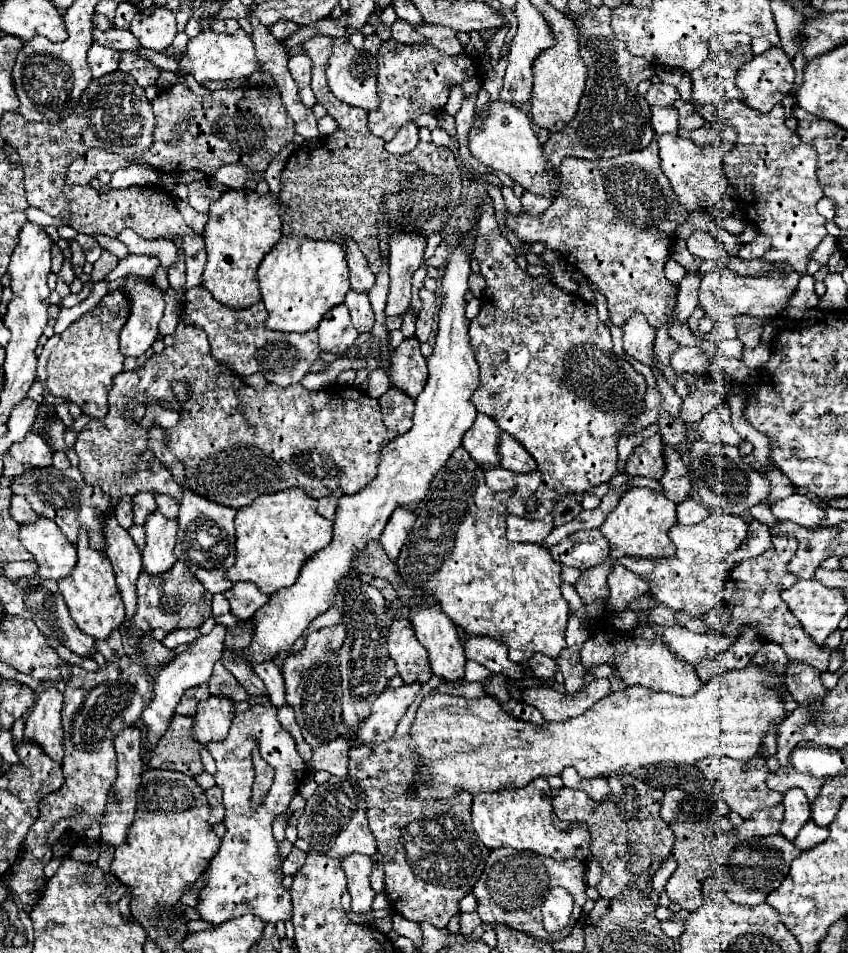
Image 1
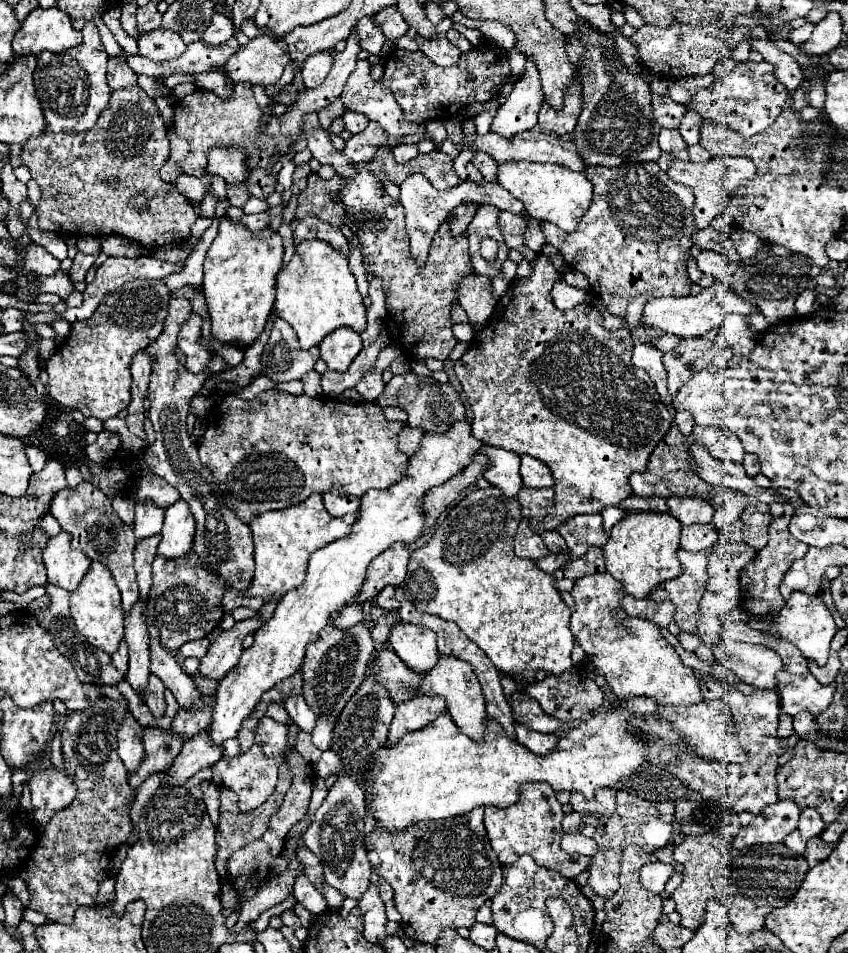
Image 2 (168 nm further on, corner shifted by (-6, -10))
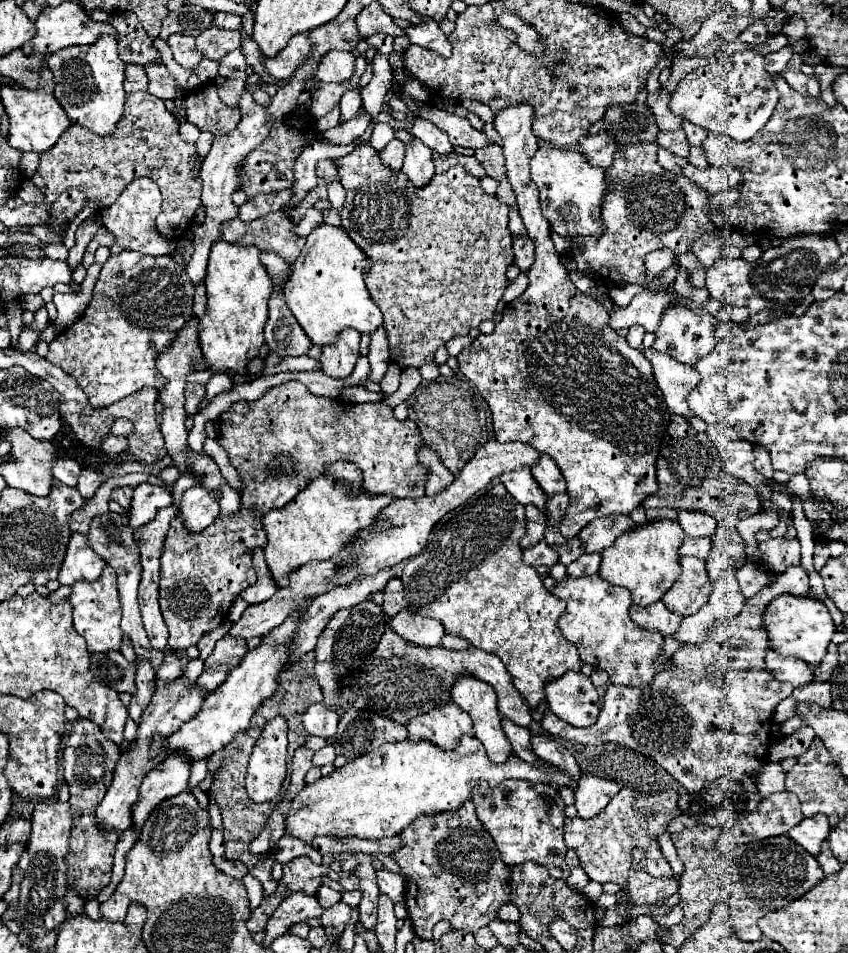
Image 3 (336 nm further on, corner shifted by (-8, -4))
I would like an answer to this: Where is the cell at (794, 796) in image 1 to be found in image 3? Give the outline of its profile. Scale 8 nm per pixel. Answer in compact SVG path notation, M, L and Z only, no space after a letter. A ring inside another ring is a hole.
M816 814L812 818L804 818L802 824L794 826L790 832L790 838L794 842L798 842L804 850L808 850L810 854L818 854L820 852L820 844L828 838L830 834L830 824L826 820L826 816Z

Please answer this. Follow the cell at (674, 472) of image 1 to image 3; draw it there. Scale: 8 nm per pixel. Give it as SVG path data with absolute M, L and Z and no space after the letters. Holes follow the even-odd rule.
M678 512L678 524L684 528L686 536L714 536L716 520L704 512Z

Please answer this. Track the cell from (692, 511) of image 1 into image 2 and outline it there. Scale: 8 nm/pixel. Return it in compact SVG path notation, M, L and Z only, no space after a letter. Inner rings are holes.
M688 526L688 528L682 528L680 548L688 552L708 550L714 546L716 538L718 538L716 526Z

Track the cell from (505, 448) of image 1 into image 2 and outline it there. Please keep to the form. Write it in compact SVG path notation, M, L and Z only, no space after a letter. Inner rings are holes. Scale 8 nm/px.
M522 456L520 474L522 474L524 486L528 488L552 488L554 486L550 468L532 456Z

